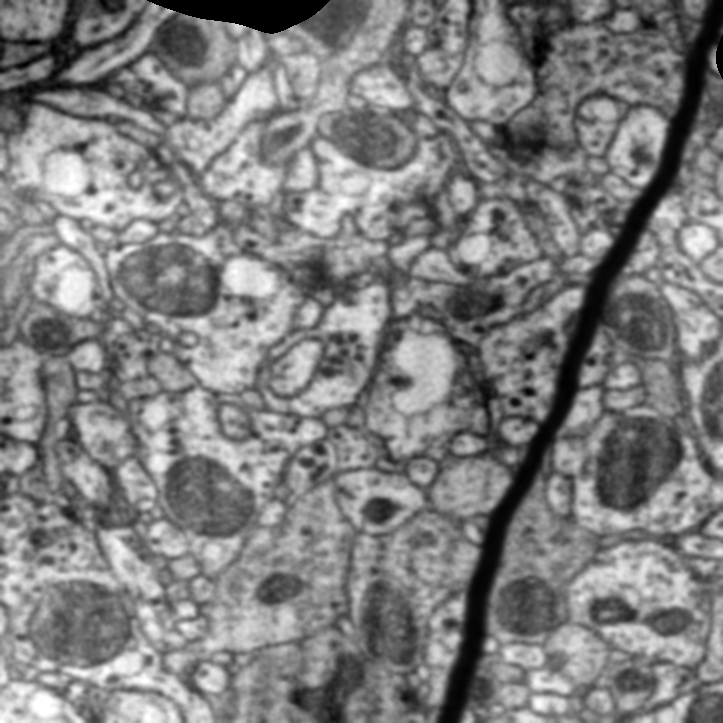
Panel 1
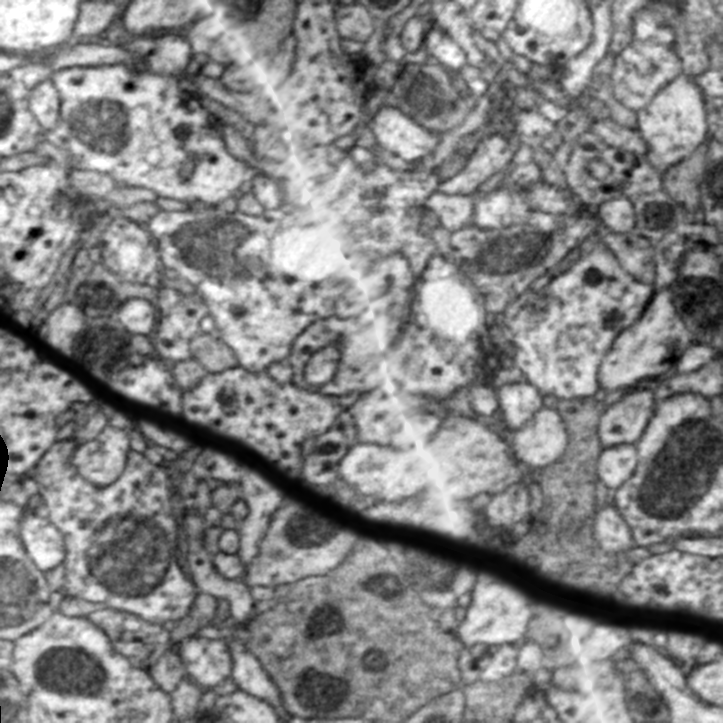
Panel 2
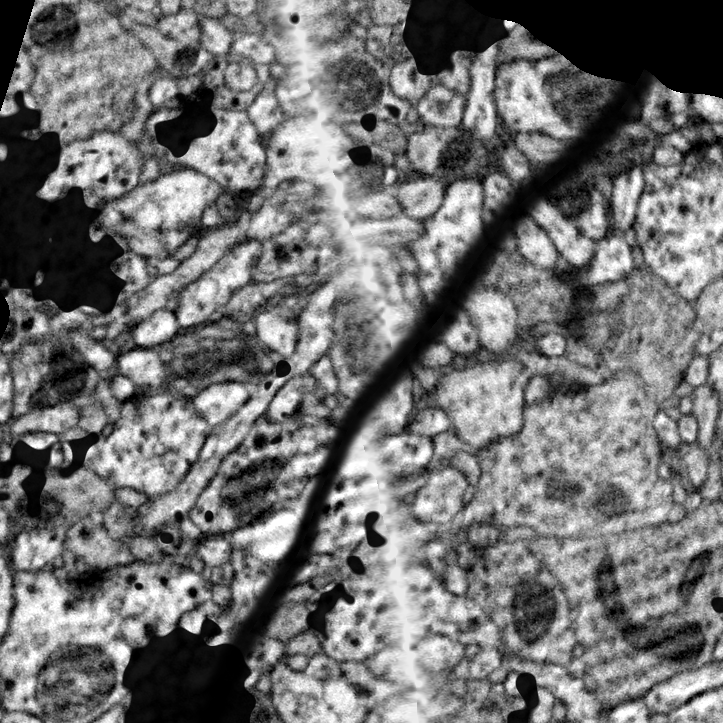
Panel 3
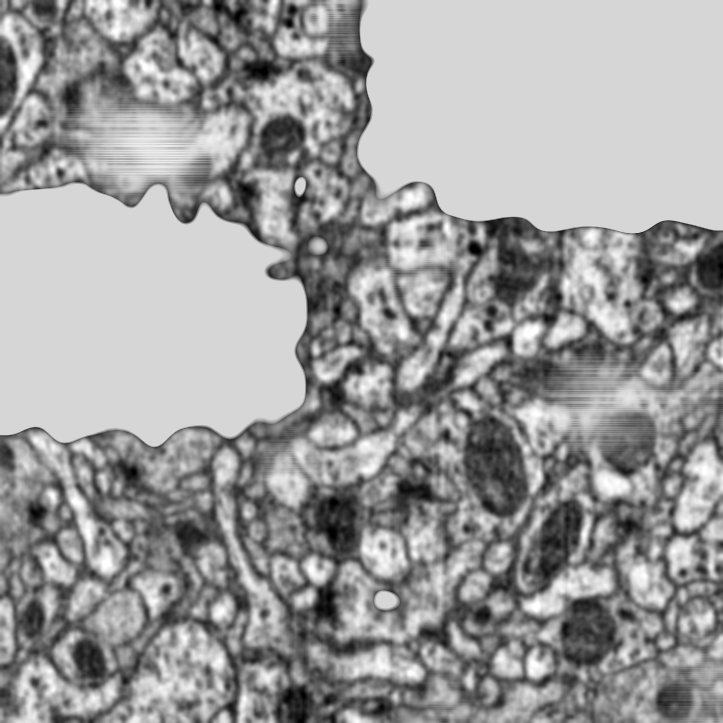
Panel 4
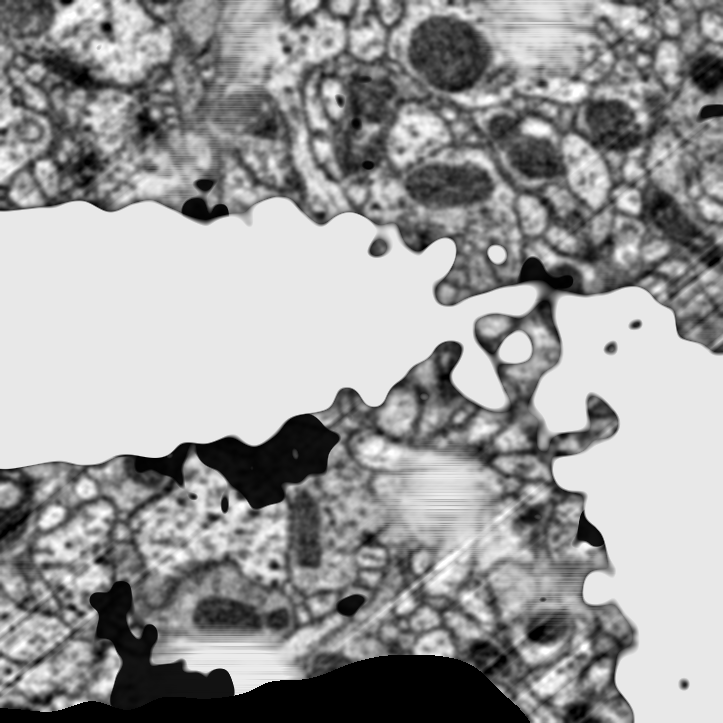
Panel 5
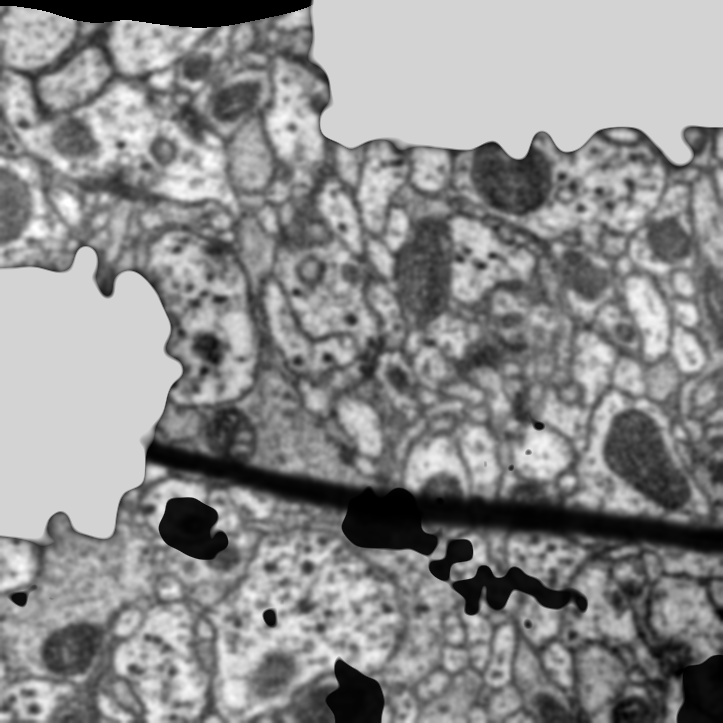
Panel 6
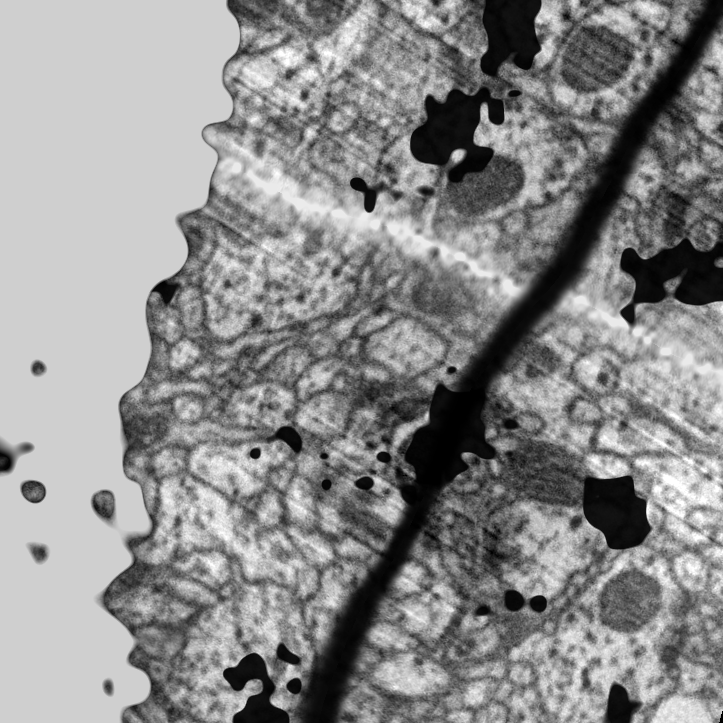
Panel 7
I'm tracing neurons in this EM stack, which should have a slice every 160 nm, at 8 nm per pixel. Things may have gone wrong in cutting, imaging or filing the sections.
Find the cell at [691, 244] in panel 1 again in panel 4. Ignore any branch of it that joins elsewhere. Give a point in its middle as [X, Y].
[539, 664]

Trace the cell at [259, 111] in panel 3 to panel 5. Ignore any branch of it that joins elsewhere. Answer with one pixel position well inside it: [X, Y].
[449, 42]

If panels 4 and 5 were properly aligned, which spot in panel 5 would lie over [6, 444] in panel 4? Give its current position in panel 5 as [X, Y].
[325, 663]

